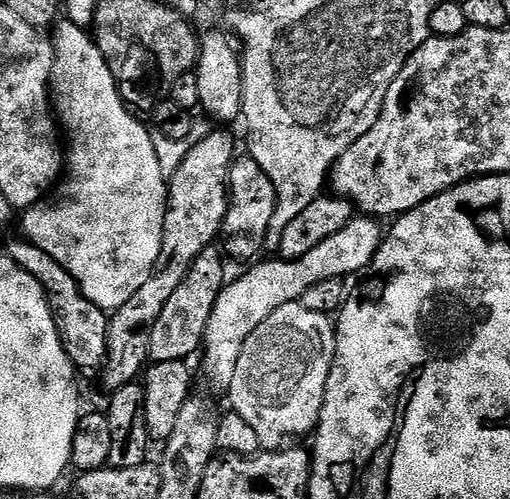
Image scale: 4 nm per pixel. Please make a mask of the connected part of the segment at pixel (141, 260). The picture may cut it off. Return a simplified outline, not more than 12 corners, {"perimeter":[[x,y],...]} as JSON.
{"perimeter":[[52,30],[67,172],[19,225],[100,309],[162,260],[167,174],[97,42]]}

